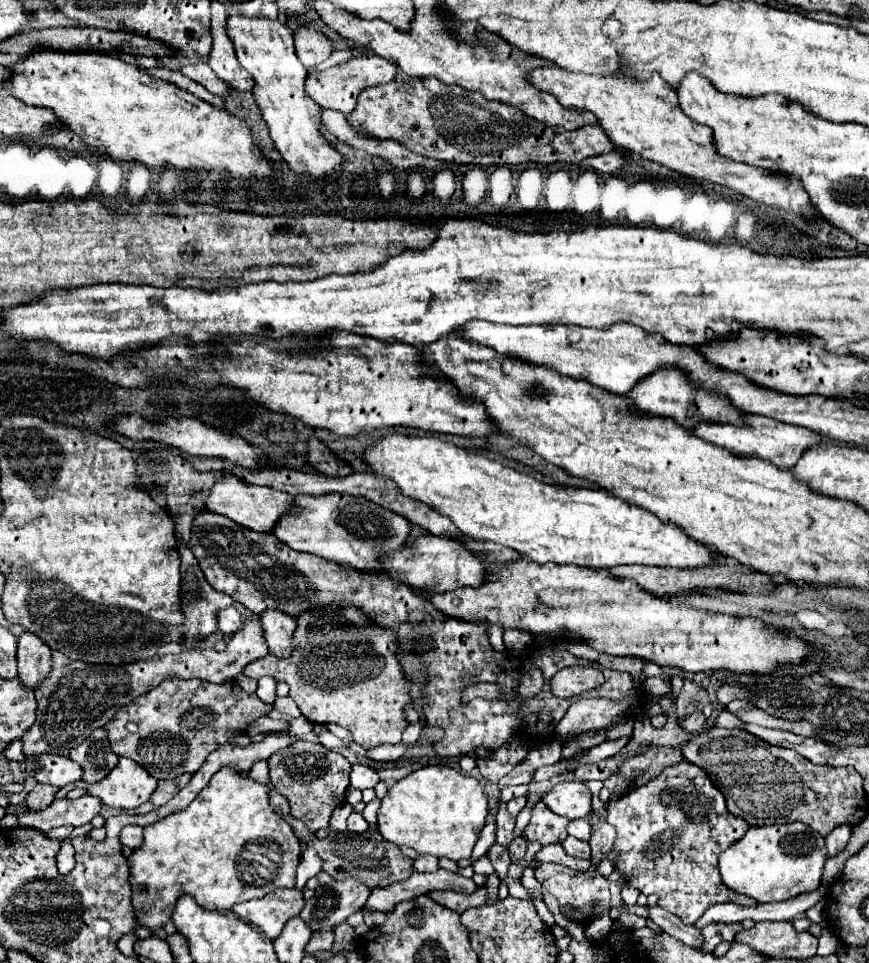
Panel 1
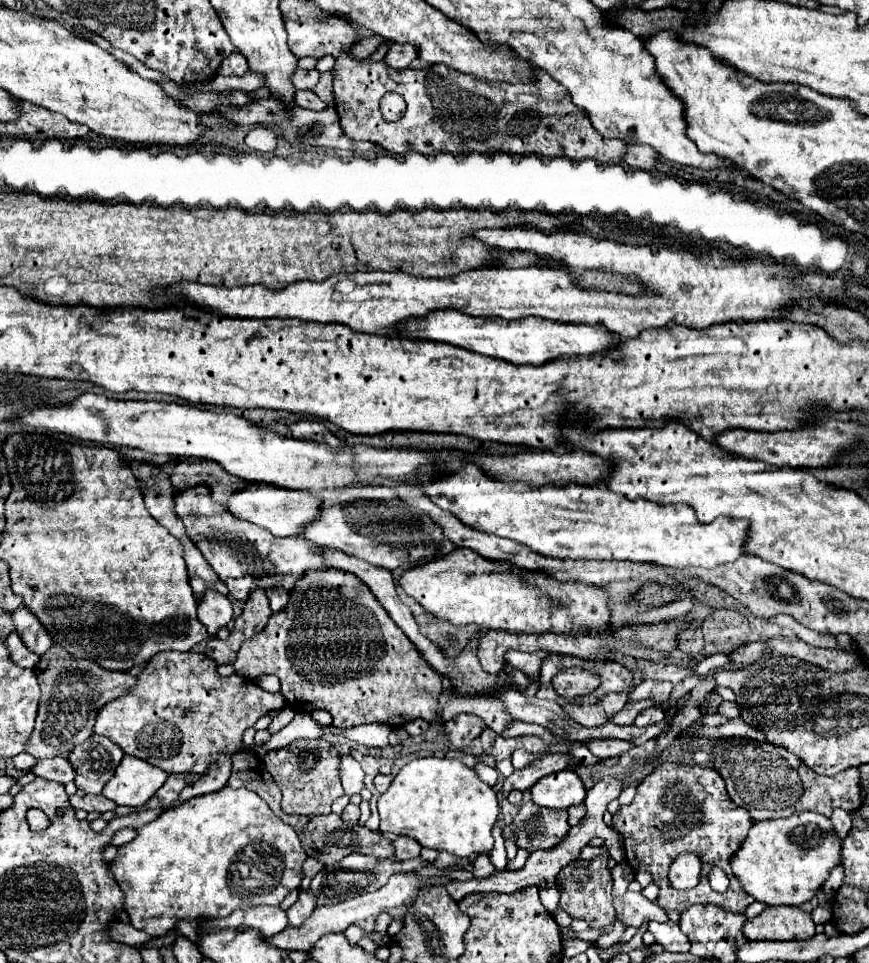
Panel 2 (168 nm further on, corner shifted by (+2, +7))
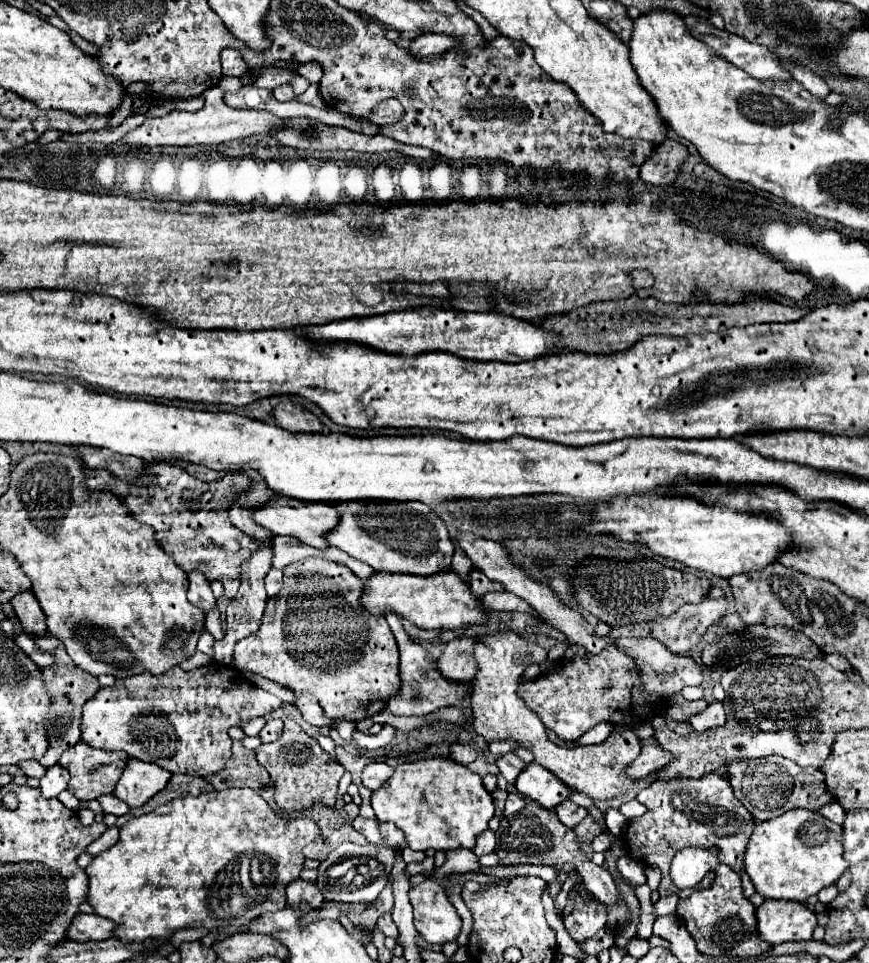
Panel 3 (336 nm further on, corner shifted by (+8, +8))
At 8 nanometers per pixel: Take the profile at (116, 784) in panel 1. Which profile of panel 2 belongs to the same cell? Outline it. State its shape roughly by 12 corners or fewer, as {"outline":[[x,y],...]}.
{"outline":[[124,756],[102,794],[142,808],[166,780],[164,770]]}

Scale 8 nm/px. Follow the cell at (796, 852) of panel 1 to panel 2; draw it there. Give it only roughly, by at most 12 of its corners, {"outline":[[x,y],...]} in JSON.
{"outline":[[830,818],[754,822],[732,858],[768,906],[816,896],[842,862]]}

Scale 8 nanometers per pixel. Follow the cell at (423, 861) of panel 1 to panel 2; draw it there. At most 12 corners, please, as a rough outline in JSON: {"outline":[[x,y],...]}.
{"outline":[[408,836],[392,842],[396,860],[420,856],[420,846]]}

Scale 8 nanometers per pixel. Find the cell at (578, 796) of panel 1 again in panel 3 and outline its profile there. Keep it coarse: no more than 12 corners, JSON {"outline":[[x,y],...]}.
{"outline":[[530,763],[514,787],[546,809],[574,791],[554,773]]}

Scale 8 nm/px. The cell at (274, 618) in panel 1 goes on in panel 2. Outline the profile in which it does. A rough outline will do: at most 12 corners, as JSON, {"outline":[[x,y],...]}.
{"outline":[[268,588],[270,608],[282,610],[290,600],[286,588]]}

